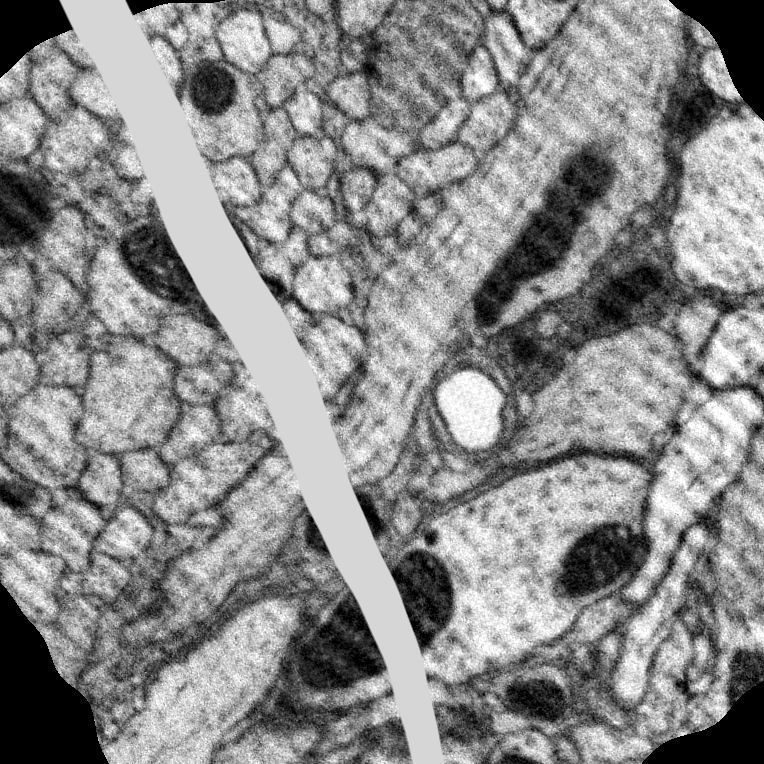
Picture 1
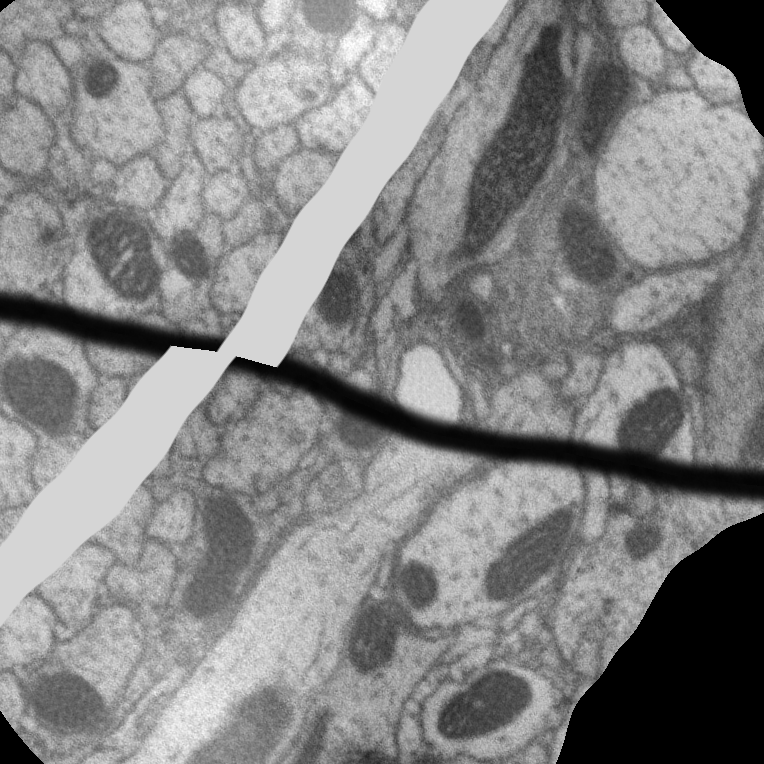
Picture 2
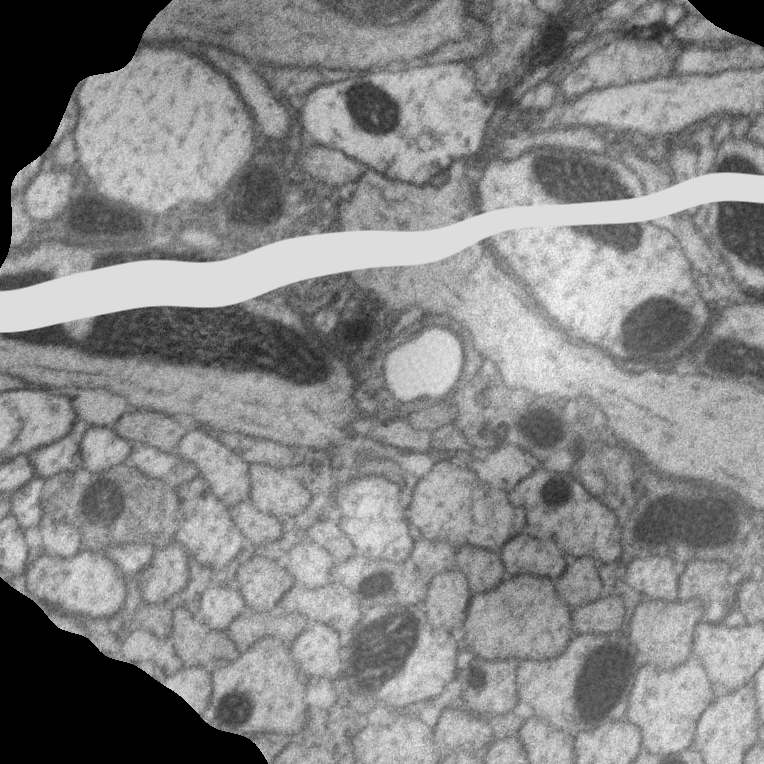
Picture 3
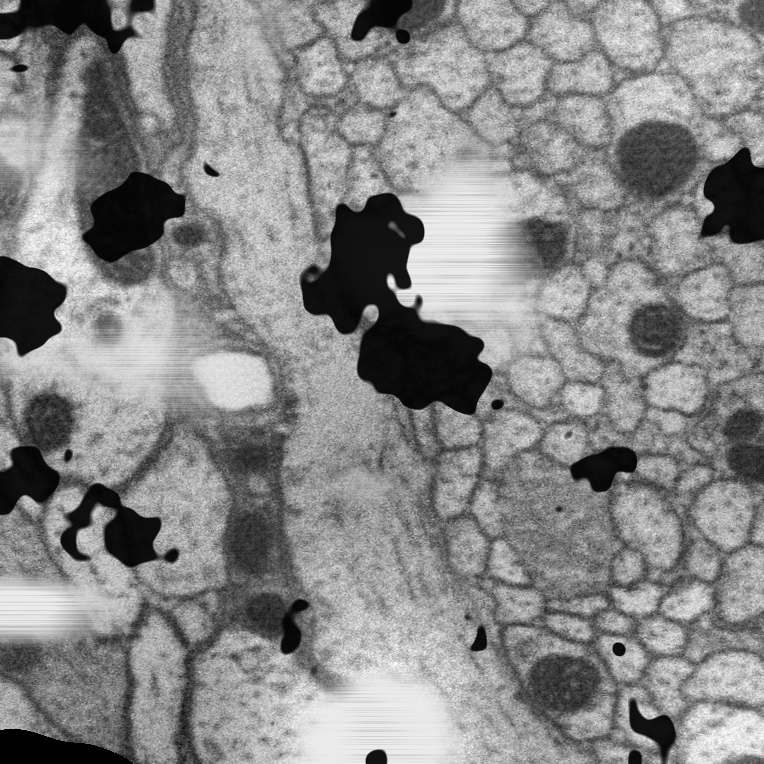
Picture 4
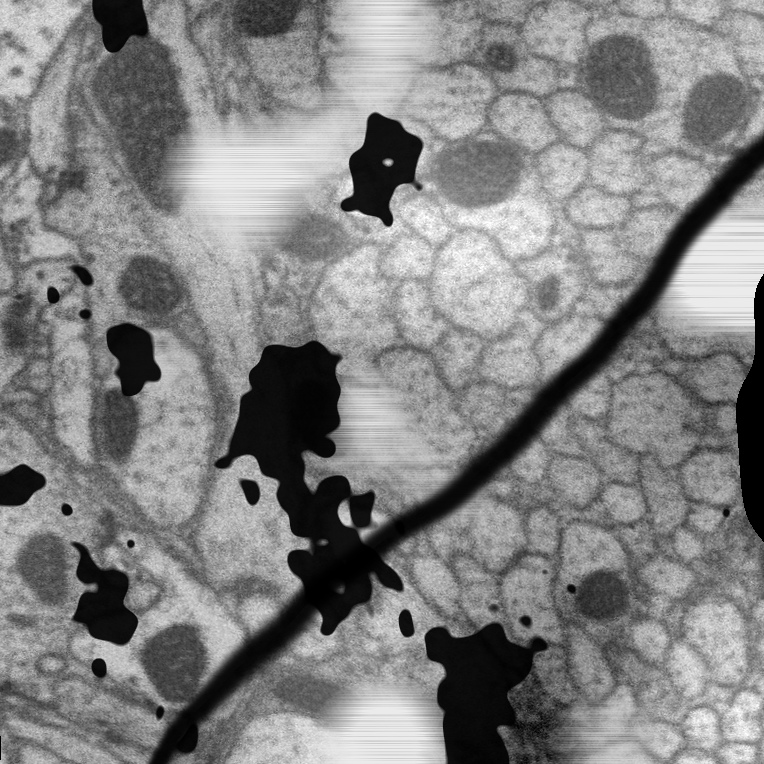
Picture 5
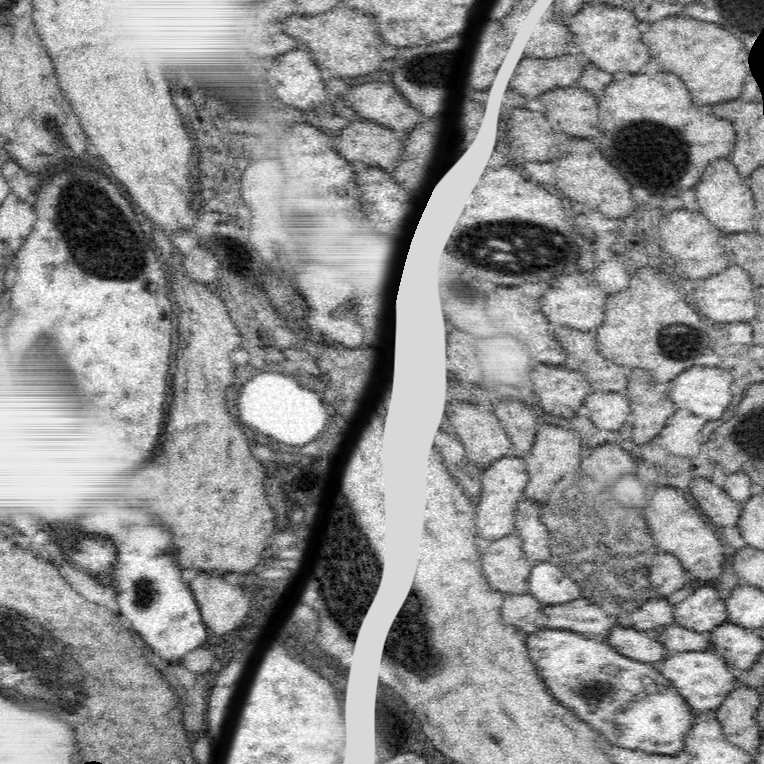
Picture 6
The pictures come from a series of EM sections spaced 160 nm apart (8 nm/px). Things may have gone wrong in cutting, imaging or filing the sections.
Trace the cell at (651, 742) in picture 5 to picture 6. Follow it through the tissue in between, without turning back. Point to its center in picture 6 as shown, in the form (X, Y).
(581, 617)

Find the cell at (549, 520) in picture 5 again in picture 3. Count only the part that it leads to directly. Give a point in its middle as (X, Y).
(256, 529)

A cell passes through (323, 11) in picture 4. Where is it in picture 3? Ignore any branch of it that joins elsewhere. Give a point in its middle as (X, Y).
(663, 631)

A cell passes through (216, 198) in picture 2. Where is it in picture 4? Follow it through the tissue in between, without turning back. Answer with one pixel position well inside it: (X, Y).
(495, 348)

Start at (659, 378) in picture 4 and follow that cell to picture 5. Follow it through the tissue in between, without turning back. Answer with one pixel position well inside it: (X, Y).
(714, 477)

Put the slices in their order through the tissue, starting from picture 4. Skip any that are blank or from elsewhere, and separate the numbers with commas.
4, 1, 6, 3, 2, 5

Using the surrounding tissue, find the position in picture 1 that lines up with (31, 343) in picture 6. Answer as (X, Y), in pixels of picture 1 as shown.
(539, 613)

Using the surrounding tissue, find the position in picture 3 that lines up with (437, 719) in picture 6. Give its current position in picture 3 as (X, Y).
(69, 252)

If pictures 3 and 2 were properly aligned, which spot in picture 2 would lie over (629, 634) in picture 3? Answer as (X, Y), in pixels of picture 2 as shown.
(74, 433)

